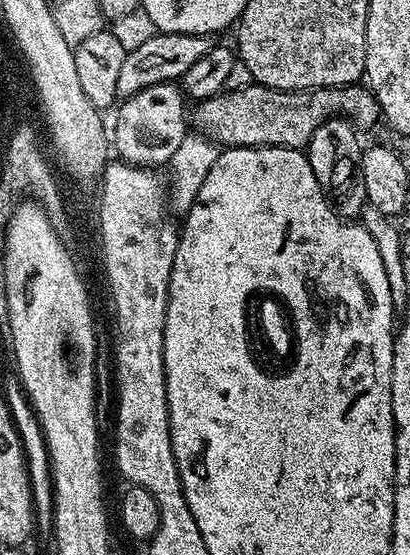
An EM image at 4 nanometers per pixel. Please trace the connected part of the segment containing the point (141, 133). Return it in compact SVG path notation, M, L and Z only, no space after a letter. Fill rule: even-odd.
M176 84L156 85L139 91L120 102L117 122L111 125L111 145L116 156L127 165L168 166L179 143L187 135L187 98ZM186 125L186 129L185 129Z

